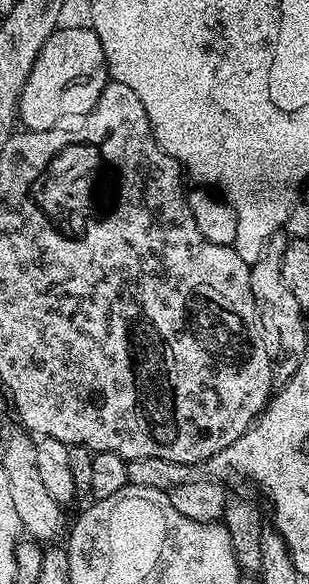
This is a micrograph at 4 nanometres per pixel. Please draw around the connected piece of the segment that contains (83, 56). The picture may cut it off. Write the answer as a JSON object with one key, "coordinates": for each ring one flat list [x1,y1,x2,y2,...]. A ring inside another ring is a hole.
{"coordinates":[[72,25,52,33,20,86,18,121,27,132,46,131,69,119,84,117,98,103,109,83,102,43,91,27]]}

